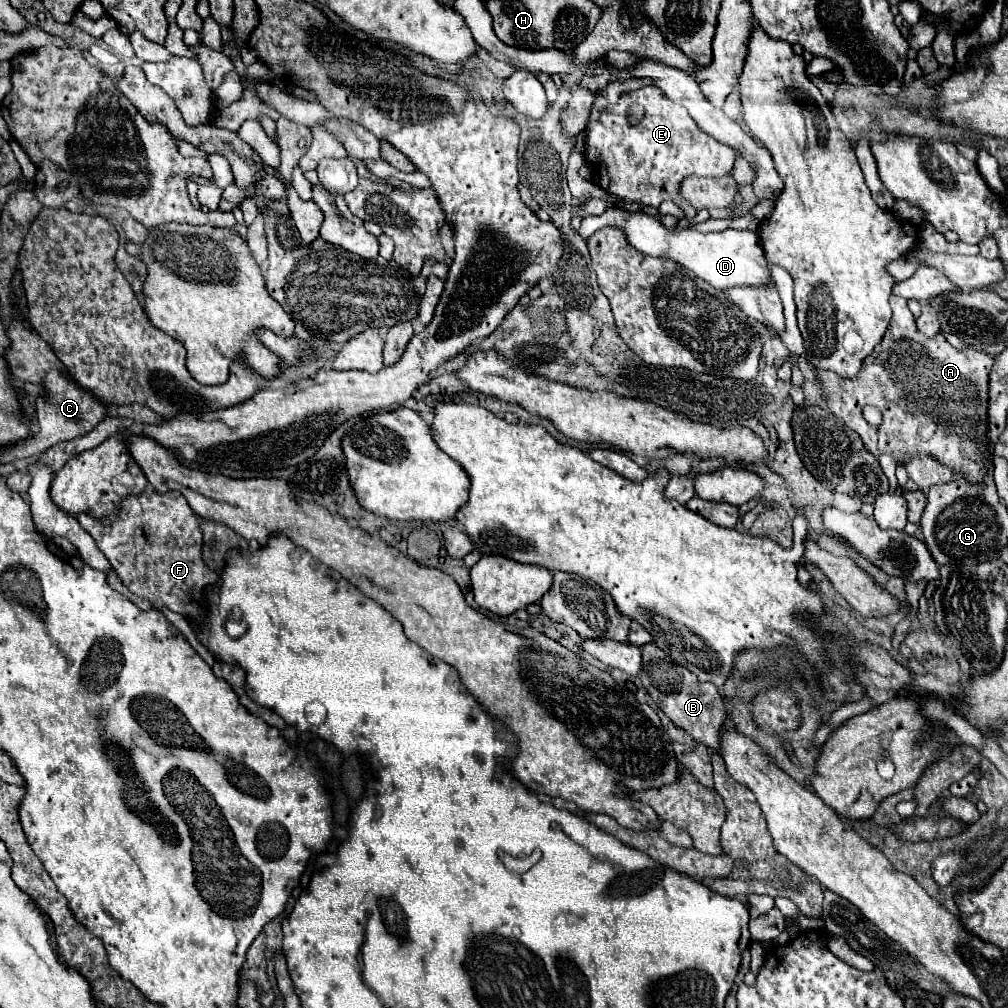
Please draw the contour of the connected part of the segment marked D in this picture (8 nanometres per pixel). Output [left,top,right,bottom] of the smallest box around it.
[580,207,770,289]

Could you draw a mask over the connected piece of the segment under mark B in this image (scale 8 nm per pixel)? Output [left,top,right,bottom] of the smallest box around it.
[640,643,726,749]

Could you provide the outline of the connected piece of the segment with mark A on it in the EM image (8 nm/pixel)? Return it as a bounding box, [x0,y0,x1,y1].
[816,295,994,483]

